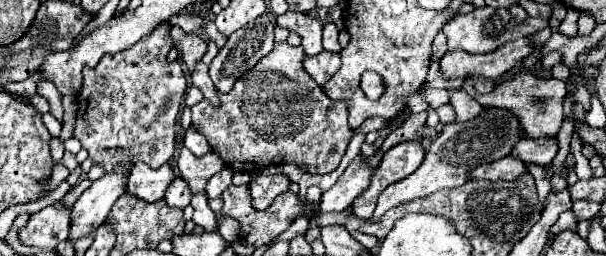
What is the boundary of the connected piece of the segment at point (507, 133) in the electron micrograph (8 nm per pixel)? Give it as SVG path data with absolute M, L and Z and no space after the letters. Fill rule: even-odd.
M488 108L488 110L482 110L482 114L470 122L446 124L440 136L430 144L420 168L414 174L406 176L406 180L394 182L386 190L382 190L382 194L378 196L376 210L372 218L368 218L366 222L378 222L390 208L412 202L414 198L424 198L444 188L462 186L468 180L468 170L508 156L510 150L514 148L514 142L518 140L520 140L518 118L506 108Z

